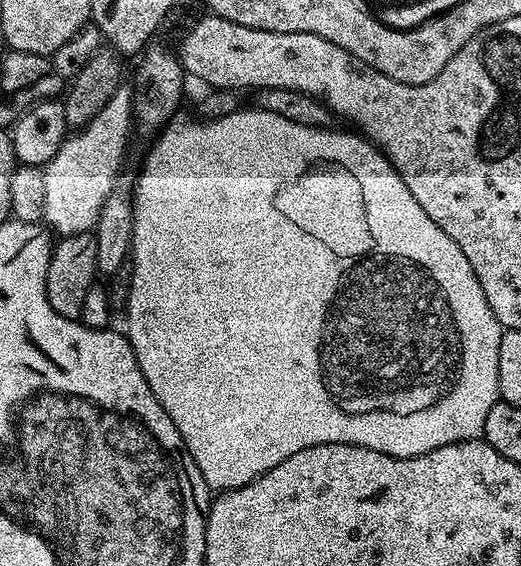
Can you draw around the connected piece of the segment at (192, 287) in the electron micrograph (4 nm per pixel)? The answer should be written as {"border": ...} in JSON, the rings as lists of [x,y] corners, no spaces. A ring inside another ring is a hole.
{"border":[[[258,108],[235,109],[231,114],[220,114],[212,117],[207,122],[191,122],[188,126],[182,126],[178,120],[172,120],[158,131],[155,143],[143,162],[143,171],[135,182],[135,194],[131,198],[131,252],[129,265],[132,268],[131,291],[128,296],[125,318],[127,318],[127,330],[125,336],[131,341],[131,347],[135,353],[137,364],[161,408],[173,420],[177,432],[181,432],[185,448],[189,456],[197,464],[197,468],[203,474],[203,479],[208,491],[222,492],[236,490],[253,480],[257,480],[265,472],[277,468],[281,460],[289,460],[289,456],[303,451],[304,448],[313,448],[321,444],[349,444],[369,448],[373,452],[388,454],[394,458],[412,458],[433,452],[437,448],[445,448],[445,444],[457,444],[458,442],[470,442],[478,439],[485,428],[485,416],[489,416],[489,408],[500,401],[499,385],[497,384],[497,348],[501,348],[501,336],[504,327],[499,325],[493,308],[489,308],[489,300],[485,300],[485,292],[481,292],[481,284],[469,264],[465,260],[465,252],[457,248],[429,216],[425,216],[425,208],[413,200],[413,192],[405,188],[405,180],[391,166],[391,162],[378,150],[366,137],[355,134],[342,134],[336,128],[320,128],[318,126],[306,126],[305,124],[293,124],[293,120],[285,120],[285,116],[277,116],[273,112],[265,112]]]}

